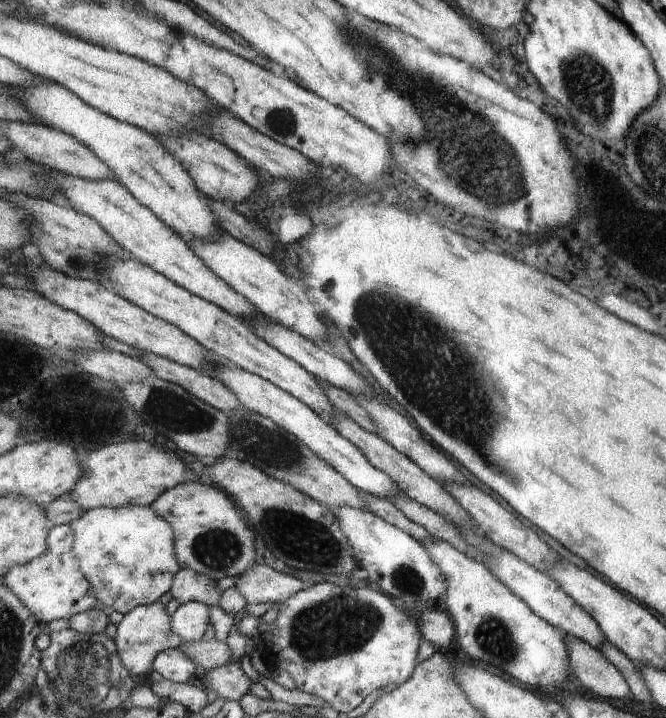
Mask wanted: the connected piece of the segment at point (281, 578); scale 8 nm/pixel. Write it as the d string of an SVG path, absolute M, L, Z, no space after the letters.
M254 565L249 571L246 571L242 575L238 576L240 579L234 585L238 587L239 591L244 595L247 604L248 603L262 603L271 602L278 606L285 600L288 600L291 596L304 590L304 583L300 579L277 571L268 565Z

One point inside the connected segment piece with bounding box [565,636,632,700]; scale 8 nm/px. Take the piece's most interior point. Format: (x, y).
(589, 665)

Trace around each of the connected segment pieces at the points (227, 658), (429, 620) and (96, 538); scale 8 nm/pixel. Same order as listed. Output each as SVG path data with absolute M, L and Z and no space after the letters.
M194 641L178 648L197 664L200 673L235 662L227 641Z
M426 610L418 616L418 624L421 625L422 636L440 648L450 648L457 642L454 624L442 611Z
M128 505L125 507L98 507L89 509L88 512L80 519L73 523L74 530L76 531L76 546L73 553L79 558L81 562L82 572L92 582L94 588L98 591L98 596L104 604L114 608L114 610L128 615L137 606L147 605L150 603L157 603L162 596L166 596L168 592L172 592L175 580L177 579L178 571L181 570L181 563L178 560L177 553L177 532L175 526L167 519L164 518L154 507L146 505Z

